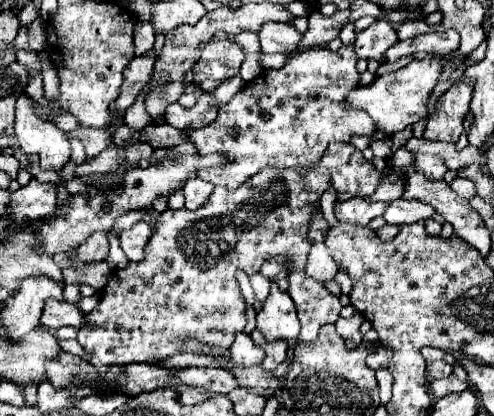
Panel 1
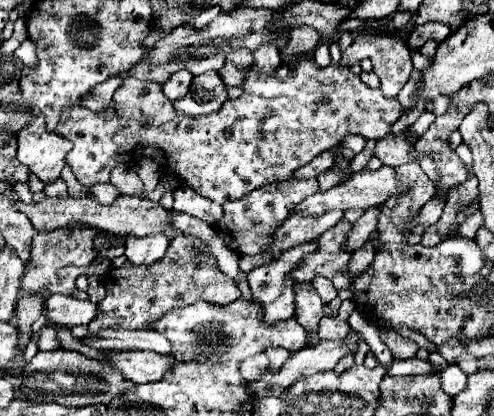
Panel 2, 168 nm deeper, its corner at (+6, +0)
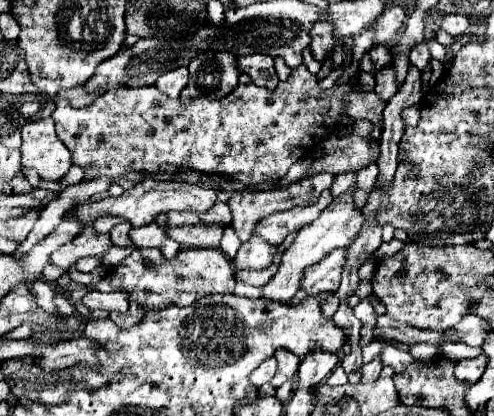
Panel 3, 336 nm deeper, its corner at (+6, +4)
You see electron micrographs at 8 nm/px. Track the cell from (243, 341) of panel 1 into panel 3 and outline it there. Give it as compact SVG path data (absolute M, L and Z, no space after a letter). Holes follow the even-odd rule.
M271 356L269 360L265 360L263 364L259 364L259 366L251 372L251 382L259 388L259 386L263 386L265 382L269 382L269 380L273 378L275 370L277 370L277 360Z

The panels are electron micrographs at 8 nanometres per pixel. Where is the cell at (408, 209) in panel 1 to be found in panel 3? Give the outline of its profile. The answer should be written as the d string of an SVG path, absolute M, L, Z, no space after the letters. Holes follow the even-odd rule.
M339 248L337 252L331 252L325 256L325 260L313 264L307 268L307 272L301 278L301 290L307 294L319 294L319 292L335 292L341 284L341 270L345 264L347 248Z

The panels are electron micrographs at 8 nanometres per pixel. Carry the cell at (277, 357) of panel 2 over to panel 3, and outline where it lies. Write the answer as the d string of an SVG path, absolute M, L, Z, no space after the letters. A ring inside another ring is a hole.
M283 348L275 352L275 358L277 358L279 366L277 366L277 374L273 376L271 384L273 384L275 388L279 388L283 382L291 380L291 378L297 374L297 368L299 368L299 358L297 358L295 354L291 354L289 350L283 350Z

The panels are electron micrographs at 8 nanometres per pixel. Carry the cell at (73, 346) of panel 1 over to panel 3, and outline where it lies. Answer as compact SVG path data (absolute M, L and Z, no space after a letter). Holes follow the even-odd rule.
M23 324L23 326L7 332L3 338L9 338L9 340L27 340L27 338L31 338L31 334L33 334L31 326L29 324Z

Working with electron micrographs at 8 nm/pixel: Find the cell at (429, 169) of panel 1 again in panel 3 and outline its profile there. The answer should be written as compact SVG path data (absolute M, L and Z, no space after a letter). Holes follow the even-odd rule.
M323 192L315 204L309 204L303 208L297 206L297 208L291 208L285 212L275 212L275 214L259 220L253 234L261 236L263 240L267 240L273 246L279 246L289 232L295 232L297 228L311 224L329 204L331 204L331 192Z

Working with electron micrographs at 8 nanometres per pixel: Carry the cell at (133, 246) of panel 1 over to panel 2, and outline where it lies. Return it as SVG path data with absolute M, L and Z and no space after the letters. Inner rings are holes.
M149 234L143 238L127 236L125 240L125 256L133 264L153 264L165 256L169 246L169 238L165 234Z

